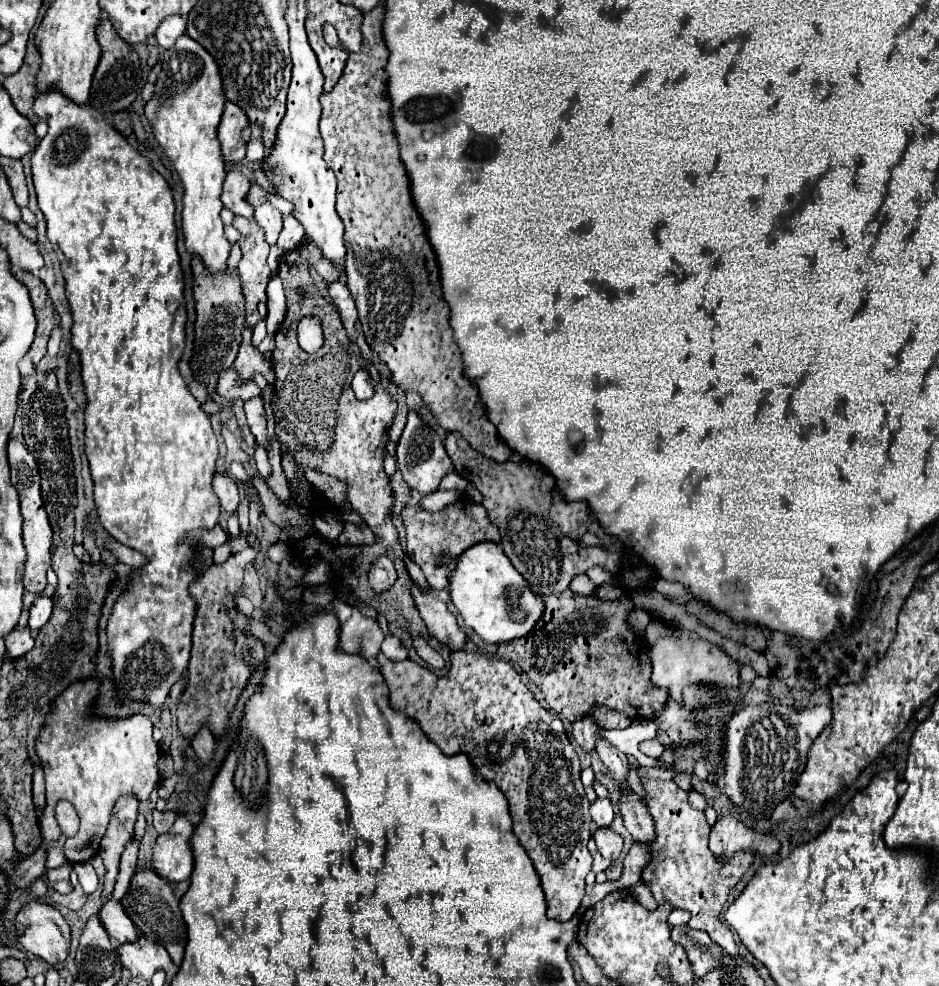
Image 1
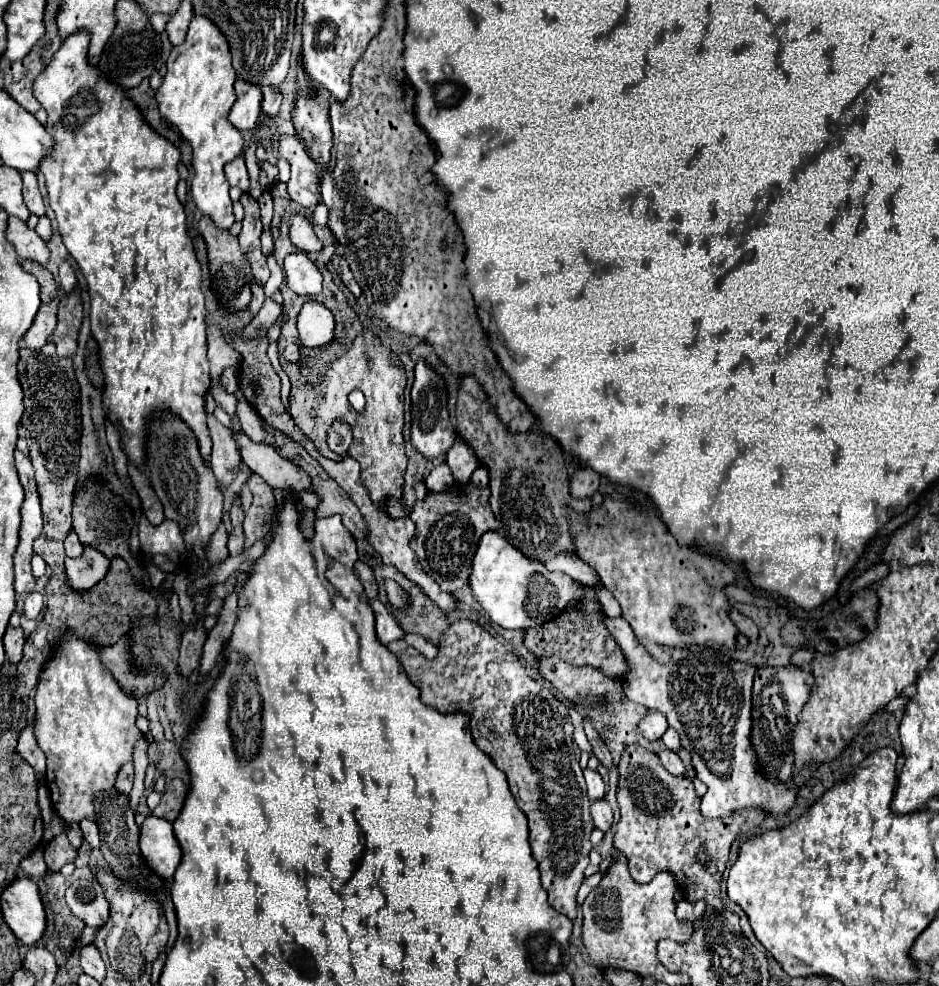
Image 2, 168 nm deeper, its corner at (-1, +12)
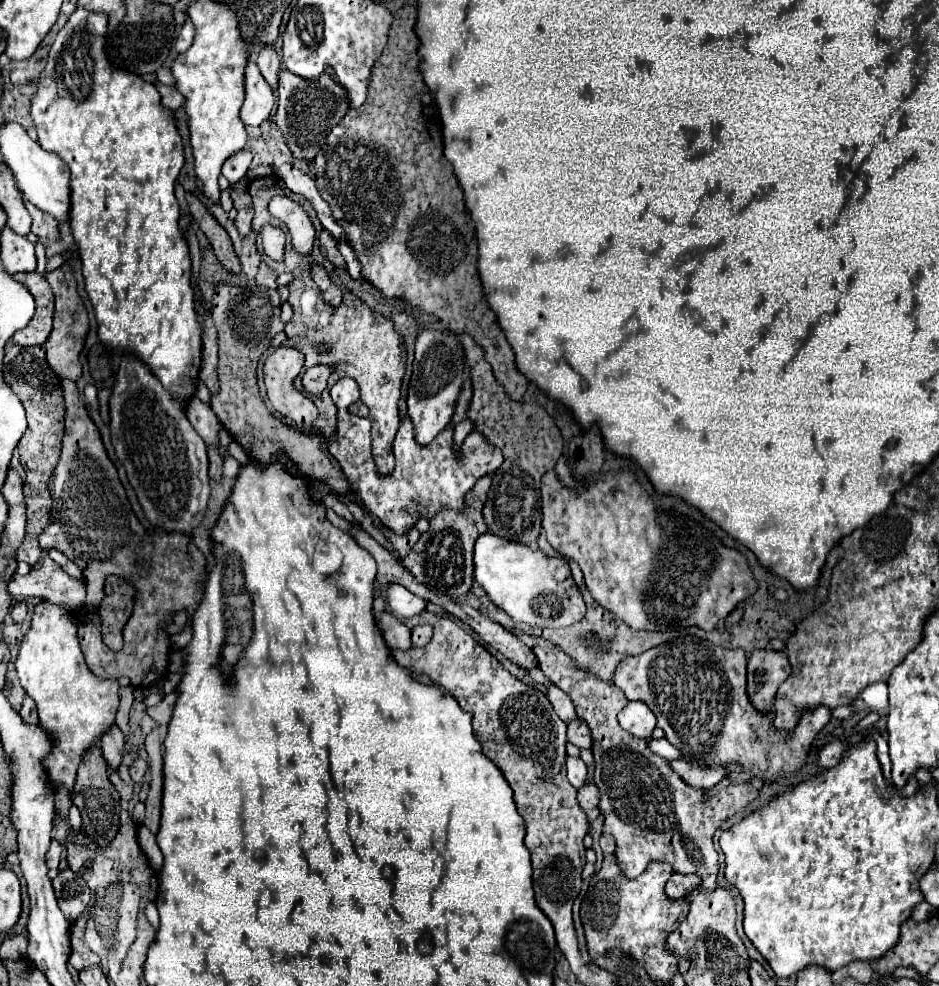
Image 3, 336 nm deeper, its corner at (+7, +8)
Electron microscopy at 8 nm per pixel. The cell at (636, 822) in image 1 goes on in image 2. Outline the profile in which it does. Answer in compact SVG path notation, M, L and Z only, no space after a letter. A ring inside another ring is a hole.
M585 720L585 734L587 734L587 738L589 738L591 746L593 746L593 754L599 758L599 762L601 762L605 768L615 768L613 758L611 758L611 752L601 744L601 740L599 740L597 732L593 730L593 726L591 726L589 720Z

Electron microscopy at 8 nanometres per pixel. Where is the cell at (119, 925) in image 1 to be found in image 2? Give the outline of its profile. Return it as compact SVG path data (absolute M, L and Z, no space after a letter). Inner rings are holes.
M75 880L65 892L67 906L87 926L101 928L109 920L109 902L101 884L91 880Z

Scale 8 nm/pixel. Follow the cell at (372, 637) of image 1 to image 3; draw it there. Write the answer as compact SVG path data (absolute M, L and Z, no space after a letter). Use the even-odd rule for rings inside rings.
M385 612L377 618L377 624L383 628L385 642L391 650L409 650L409 648L413 648L411 628L401 618L395 618L393 614Z

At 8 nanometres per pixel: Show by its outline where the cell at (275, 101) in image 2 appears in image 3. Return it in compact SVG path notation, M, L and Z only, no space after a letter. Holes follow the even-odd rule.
M263 46L261 52L259 52L259 56L257 56L257 66L259 66L263 78L267 80L267 84L269 84L273 90L277 90L275 84L277 84L279 64L281 64L279 52L277 52L273 46Z

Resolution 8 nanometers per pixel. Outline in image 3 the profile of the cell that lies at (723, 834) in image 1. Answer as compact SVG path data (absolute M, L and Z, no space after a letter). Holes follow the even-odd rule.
M695 636L659 644L639 656L627 656L617 666L613 682L623 690L627 700L641 700L653 710L653 714L657 716L657 726L665 732L665 738L681 750L683 760L701 766L727 764L731 766L731 774L727 778L731 778L735 784L751 782L755 778L775 780L779 774L783 774L783 770L785 774L791 774L793 770L801 768L807 760L811 740L831 718L831 710L827 706L819 706L805 710L789 736L777 732L777 728L773 726L773 716L765 716L749 702L745 690L745 652L741 648L731 650L715 646L709 640Z

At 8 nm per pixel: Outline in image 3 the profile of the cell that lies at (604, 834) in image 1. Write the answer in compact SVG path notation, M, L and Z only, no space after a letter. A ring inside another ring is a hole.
M583 784L577 790L577 800L585 814L589 816L589 822L593 822L599 816L599 790L595 784Z

